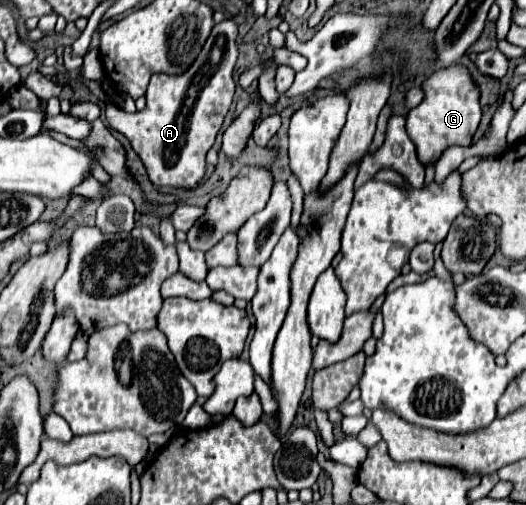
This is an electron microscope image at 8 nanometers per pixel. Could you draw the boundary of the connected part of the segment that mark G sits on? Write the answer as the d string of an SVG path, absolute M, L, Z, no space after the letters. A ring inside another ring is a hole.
M451 65L435 71L421 85L425 97L407 115L407 133L417 147L421 163L437 161L445 147L449 145L471 145L473 135L479 127L481 105L479 105L479 85L471 77L465 65Z

